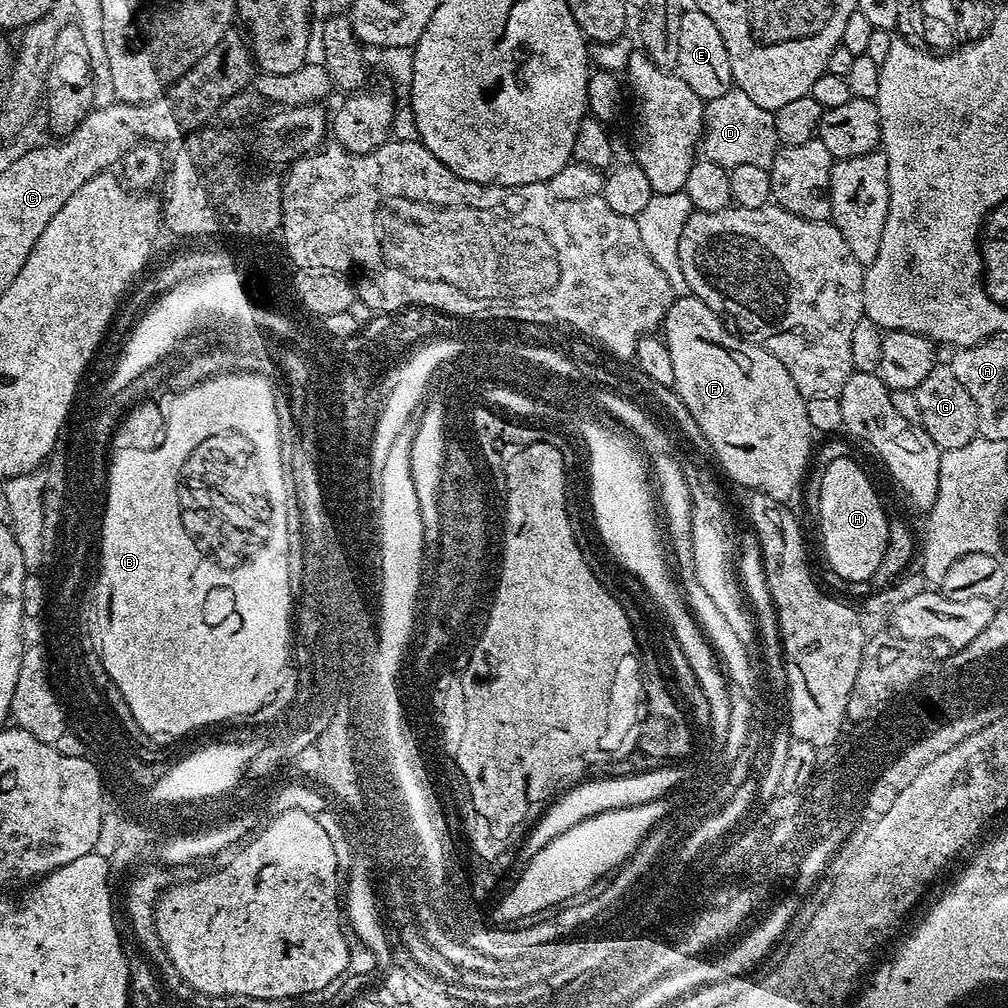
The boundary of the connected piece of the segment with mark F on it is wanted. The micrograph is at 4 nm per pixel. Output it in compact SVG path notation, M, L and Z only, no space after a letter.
M691 294L673 299L664 316L662 339L670 350L671 365L674 366L674 392L679 403L684 403L686 411L692 415L694 423L700 427L706 443L712 447L720 468L736 484L752 492L764 492L770 498L781 502L791 501L808 459L812 456L814 433L810 418L806 418L806 400L794 386L790 370L758 345L737 336L720 315L706 302Z

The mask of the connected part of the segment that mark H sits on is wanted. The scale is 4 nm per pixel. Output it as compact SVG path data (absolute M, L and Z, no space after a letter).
M840 456L825 466L820 476L820 540L838 579L852 584L871 581L886 550L889 519L871 478L854 461Z

